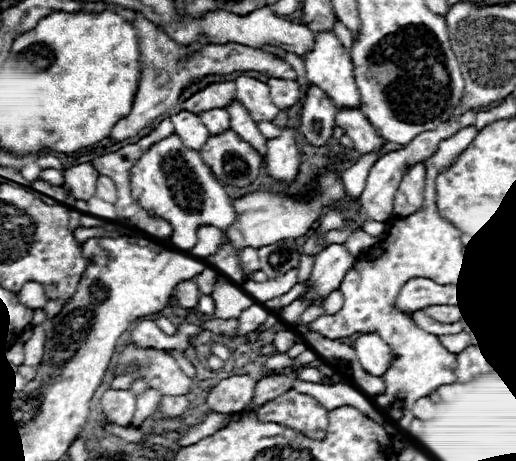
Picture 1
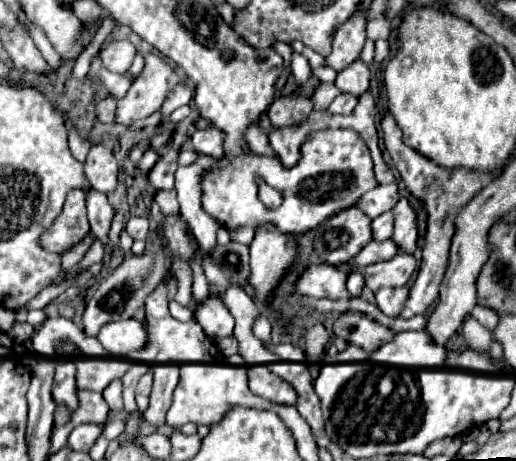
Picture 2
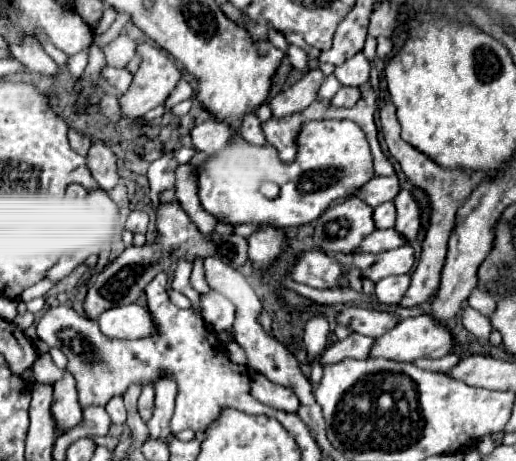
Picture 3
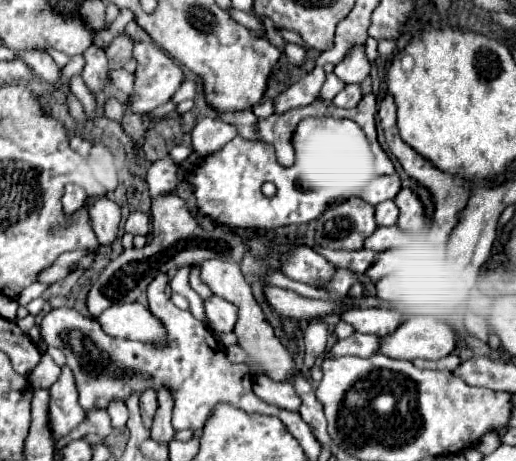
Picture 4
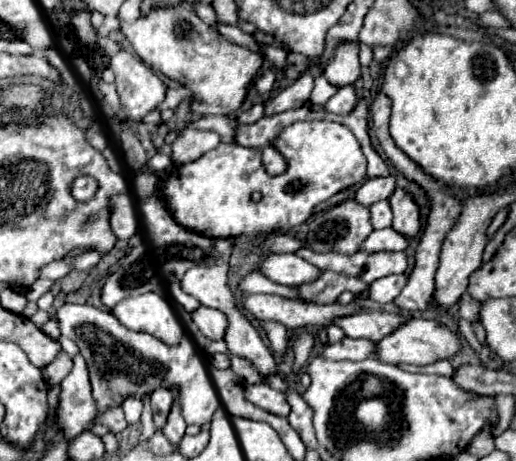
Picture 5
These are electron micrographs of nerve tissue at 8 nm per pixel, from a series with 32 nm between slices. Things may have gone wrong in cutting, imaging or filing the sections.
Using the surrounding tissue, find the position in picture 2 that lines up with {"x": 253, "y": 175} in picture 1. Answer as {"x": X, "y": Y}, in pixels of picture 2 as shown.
{"x": 319, "y": 255}

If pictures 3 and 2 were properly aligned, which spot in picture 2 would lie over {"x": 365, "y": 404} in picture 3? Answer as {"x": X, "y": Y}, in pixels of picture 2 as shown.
{"x": 365, "y": 393}

